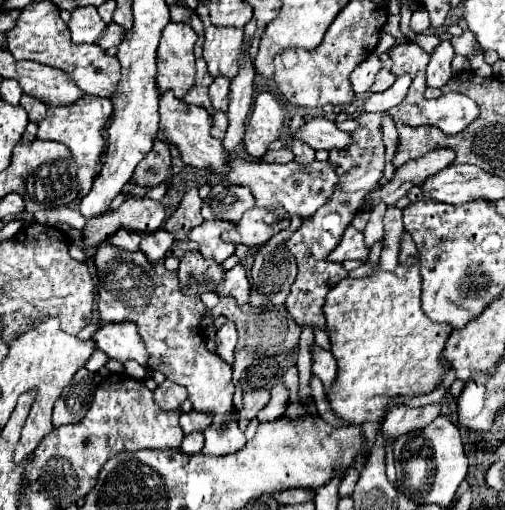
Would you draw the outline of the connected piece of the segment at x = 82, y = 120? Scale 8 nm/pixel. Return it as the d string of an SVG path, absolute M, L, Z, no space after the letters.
M85 97L79 99L73 105L67 107L49 107L45 119L39 123L39 131L37 131L37 139L49 139L49 141L59 141L63 145L67 145L67 149L73 153L73 161L77 163L77 183L79 183L79 199L85 197L85 193L89 193L93 179L97 175L97 165L99 165L99 157L105 151L105 139L103 139L103 127L109 119L109 115L113 113L113 105L111 99L103 99L103 97Z

